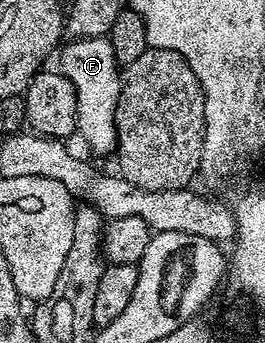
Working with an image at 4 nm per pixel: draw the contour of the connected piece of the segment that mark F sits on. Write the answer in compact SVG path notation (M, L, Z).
M108 36L85 37L69 44L60 50L59 69L77 88L77 133L95 152L112 154L118 145L117 104L121 98L121 69L115 51Z

